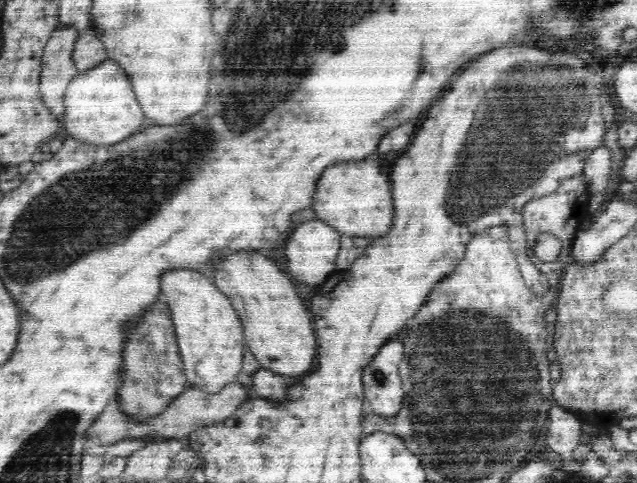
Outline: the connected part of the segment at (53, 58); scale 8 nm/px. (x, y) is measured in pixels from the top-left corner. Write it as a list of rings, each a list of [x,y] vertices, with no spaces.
[[[59,27],[47,41],[42,56],[39,92],[43,104],[58,118],[64,114],[64,94],[79,73],[72,59],[79,33],[75,27]]]

